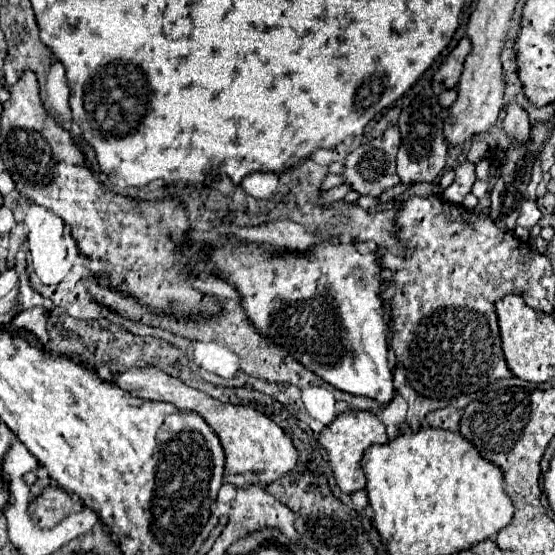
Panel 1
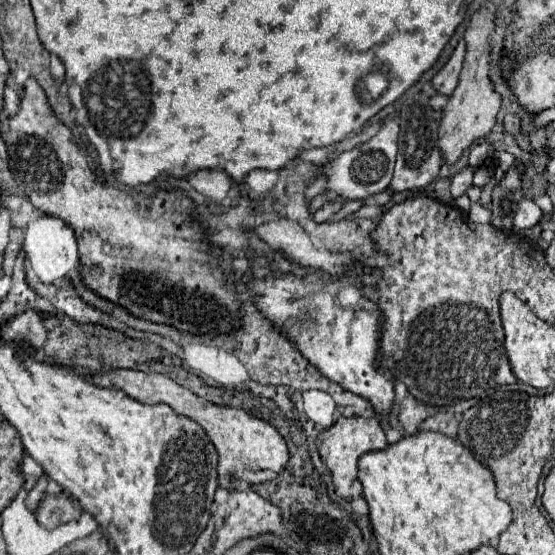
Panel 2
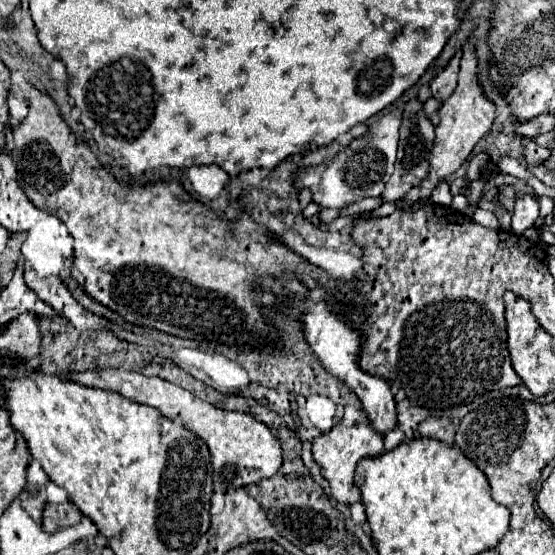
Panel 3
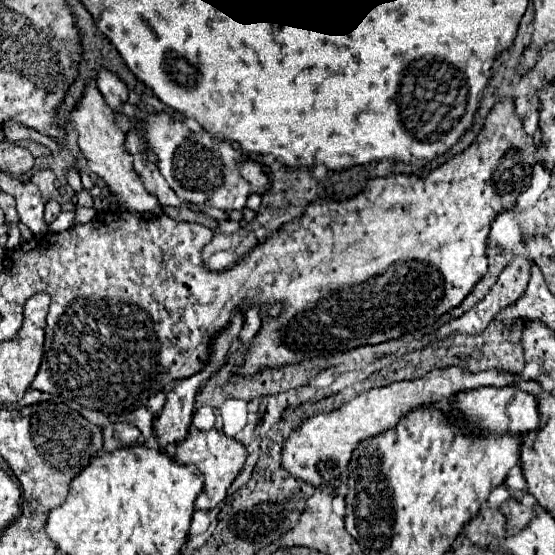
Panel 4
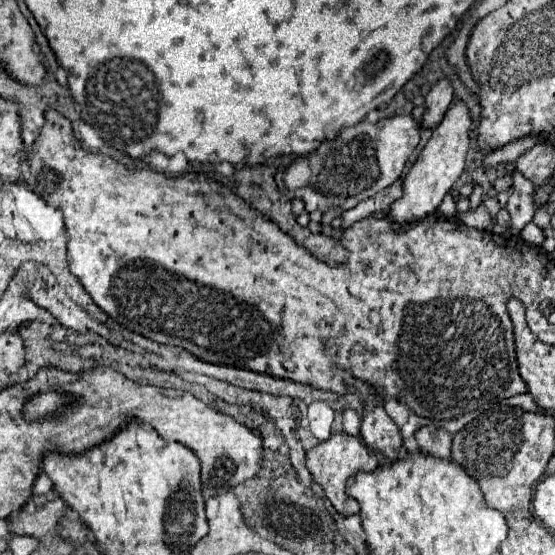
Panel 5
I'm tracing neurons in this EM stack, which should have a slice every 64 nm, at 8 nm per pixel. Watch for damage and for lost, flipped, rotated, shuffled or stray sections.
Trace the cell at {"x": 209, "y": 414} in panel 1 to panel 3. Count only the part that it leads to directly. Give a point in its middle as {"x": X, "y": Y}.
{"x": 250, "y": 452}

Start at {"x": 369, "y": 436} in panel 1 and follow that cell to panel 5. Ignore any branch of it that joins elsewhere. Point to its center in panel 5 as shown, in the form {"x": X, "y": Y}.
{"x": 332, "y": 463}

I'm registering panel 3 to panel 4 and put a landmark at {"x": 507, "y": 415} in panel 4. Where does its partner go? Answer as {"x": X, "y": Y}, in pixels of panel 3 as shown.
{"x": 47, "y": 415}

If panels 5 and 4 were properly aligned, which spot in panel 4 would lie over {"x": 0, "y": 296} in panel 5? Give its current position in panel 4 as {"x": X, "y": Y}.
{"x": 554, "y": 296}

